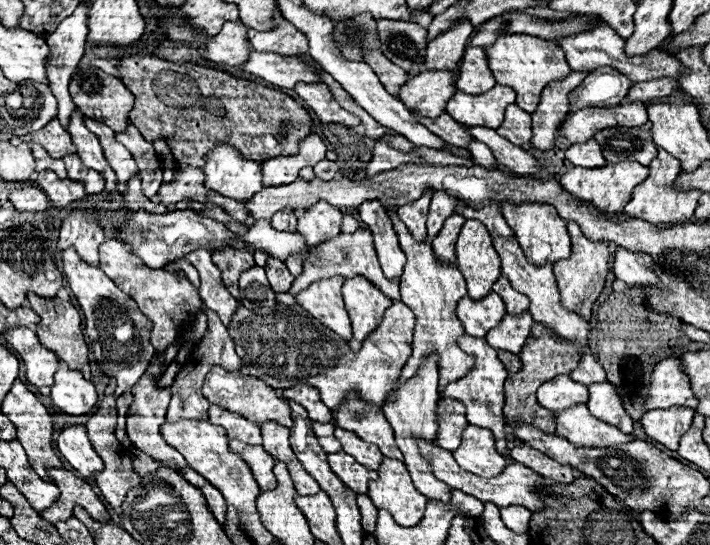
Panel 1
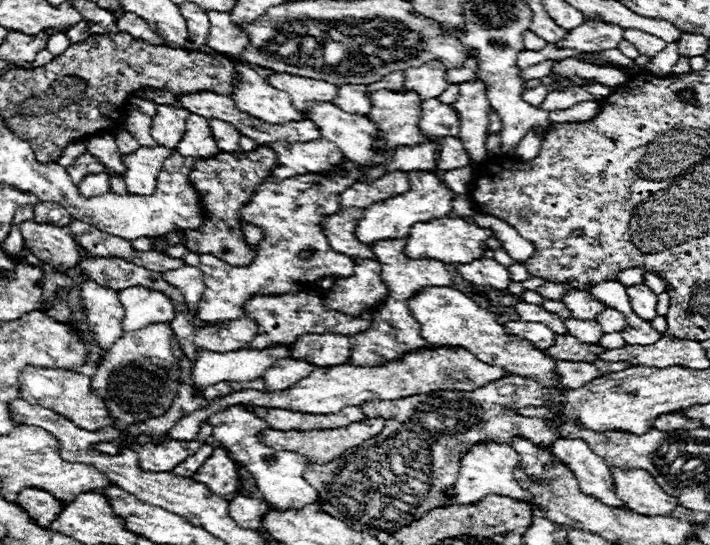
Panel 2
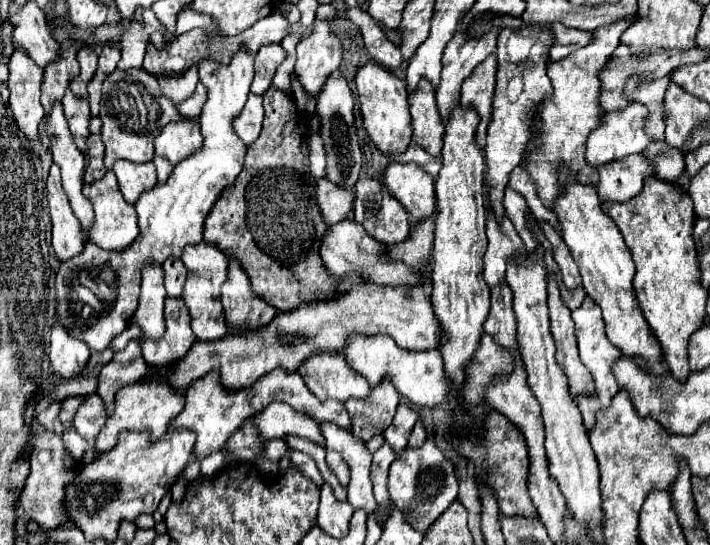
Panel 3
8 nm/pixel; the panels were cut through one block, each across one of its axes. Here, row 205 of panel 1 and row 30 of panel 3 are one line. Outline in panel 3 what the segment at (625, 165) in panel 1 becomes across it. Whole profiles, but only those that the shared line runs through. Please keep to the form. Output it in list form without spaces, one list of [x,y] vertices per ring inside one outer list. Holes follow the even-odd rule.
[[[628,18],[618,20],[608,26],[600,26],[592,32],[592,40],[578,48],[576,52],[568,54],[566,58],[558,62],[548,64],[548,78],[552,80],[552,94],[544,100],[540,108],[542,118],[542,130],[540,130],[540,146],[532,154],[530,164],[526,164],[528,174],[534,178],[538,186],[538,196],[542,202],[552,208],[554,198],[560,192],[560,182],[556,178],[558,164],[570,166],[572,174],[578,176],[582,184],[596,184],[598,182],[598,168],[588,166],[584,152],[586,152],[586,140],[594,128],[602,124],[602,106],[600,106],[600,90],[602,82],[598,74],[604,70],[606,62],[610,60],[610,54],[620,46],[620,36],[632,22]]]

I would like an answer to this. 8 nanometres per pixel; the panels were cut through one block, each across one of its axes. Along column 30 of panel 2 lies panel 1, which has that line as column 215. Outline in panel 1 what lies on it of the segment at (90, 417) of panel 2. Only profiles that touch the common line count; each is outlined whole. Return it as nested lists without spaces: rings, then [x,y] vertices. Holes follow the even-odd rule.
[[[214,366],[202,386],[202,394],[204,398],[208,398],[210,404],[218,404],[230,412],[238,412],[240,416],[248,418],[250,422],[262,424],[262,422],[278,422],[282,426],[292,426],[292,418],[290,418],[290,406],[286,404],[284,398],[278,396],[278,392],[274,392],[274,388],[266,386],[262,380],[246,376],[242,372],[228,372],[220,366]]]

